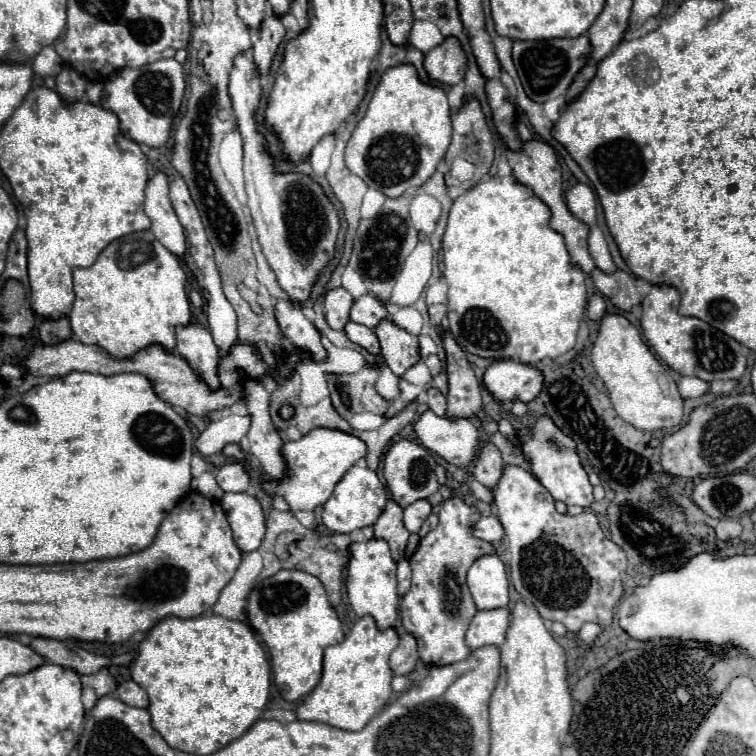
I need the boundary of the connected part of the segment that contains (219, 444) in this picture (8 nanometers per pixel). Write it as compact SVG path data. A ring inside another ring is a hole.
M212 412L208 428L194 442L194 448L206 458L220 452L226 444L240 444L242 436L246 436L250 426L248 414L239 416L218 412Z

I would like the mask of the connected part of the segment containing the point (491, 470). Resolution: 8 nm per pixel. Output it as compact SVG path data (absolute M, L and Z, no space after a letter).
M488 440L480 446L480 452L474 460L474 466L472 466L472 474L478 482L482 482L486 488L492 488L500 474L502 474L502 468L504 468L504 462L502 462L502 456L500 456L500 450Z

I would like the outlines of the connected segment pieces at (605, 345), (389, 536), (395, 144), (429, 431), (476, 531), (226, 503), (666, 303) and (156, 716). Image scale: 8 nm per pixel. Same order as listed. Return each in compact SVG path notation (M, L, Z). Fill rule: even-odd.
M620 312L604 314L592 346L592 364L604 382L614 410L638 430L672 430L682 420L682 396L670 370L650 352L636 326Z
M390 498L388 504L386 504L386 512L374 524L374 536L376 538L384 538L388 542L394 560L402 558L402 552L404 552L408 536L410 536L410 532L406 530L404 522L402 522L402 512L404 512L402 506L396 504Z
M400 64L388 68L368 104L368 110L360 124L356 126L352 138L346 146L346 166L350 172L360 176L370 188L380 190L382 194L396 198L402 196L408 188L424 184L434 172L438 162L444 158L452 134L452 122L450 122L450 104L446 98L446 92L438 84L426 84L416 74L414 66Z
M432 410L420 414L414 422L418 440L446 462L454 466L468 466L478 450L478 430L466 418L436 416Z
M482 516L474 528L472 528L472 534L480 540L486 540L486 542L496 542L504 536L504 530L502 530L502 524L498 522L496 516Z
M226 492L220 500L226 518L232 526L234 540L242 552L252 552L260 548L266 526L264 526L264 512L258 498L242 492Z
M652 284L650 294L640 304L642 306L640 330L656 356L682 376L698 376L706 382L742 378L742 374L746 372L746 356L742 352L742 344L736 342L734 338L728 338L720 330L716 330L714 340L714 328L700 318L680 316L678 302L680 294L674 286Z
M204 614L204 616L198 616L198 618L178 618L178 616L168 616L164 620L160 620L146 636L144 642L140 642L138 646L138 656L134 658L134 662L130 664L130 674L132 674L132 680L146 690L148 698L150 698L150 706L148 706L148 712L152 716L152 728L156 732L160 732L160 736L176 750L182 750L182 752L190 752L190 754L212 754L216 750L220 750L222 746L230 744L232 740L240 738L262 714L262 710L266 706L269 694L270 694L270 662L266 658L266 652L264 648L260 646L256 634L252 632L252 628L244 622L238 622L238 620L228 620L228 618L222 618L218 614Z

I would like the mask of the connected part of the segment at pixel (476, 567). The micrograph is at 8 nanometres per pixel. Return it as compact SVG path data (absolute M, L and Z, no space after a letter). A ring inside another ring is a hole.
M484 554L468 570L468 588L478 610L492 610L508 604L508 574L496 554Z

